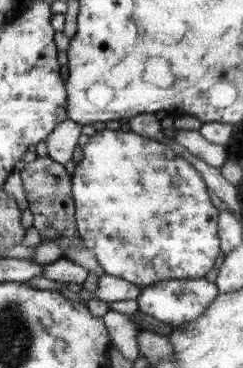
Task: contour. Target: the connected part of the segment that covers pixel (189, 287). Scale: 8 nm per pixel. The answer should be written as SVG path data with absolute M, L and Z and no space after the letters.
M163 279L155 281L148 287L141 288L137 297L139 308L146 315L151 315L158 321L163 321L171 326L178 326L198 319L209 308L209 305L219 294L214 282L200 279Z

